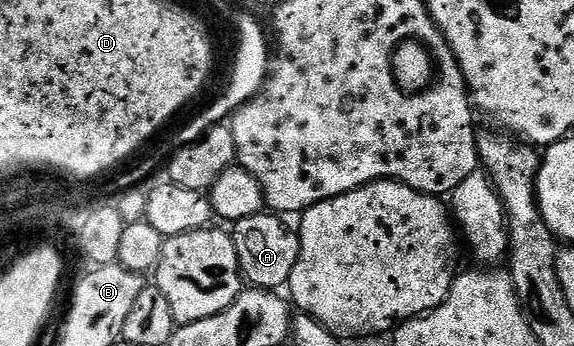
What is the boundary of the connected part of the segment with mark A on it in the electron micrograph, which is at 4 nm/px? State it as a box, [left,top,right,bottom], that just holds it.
[230,213,300,292]

